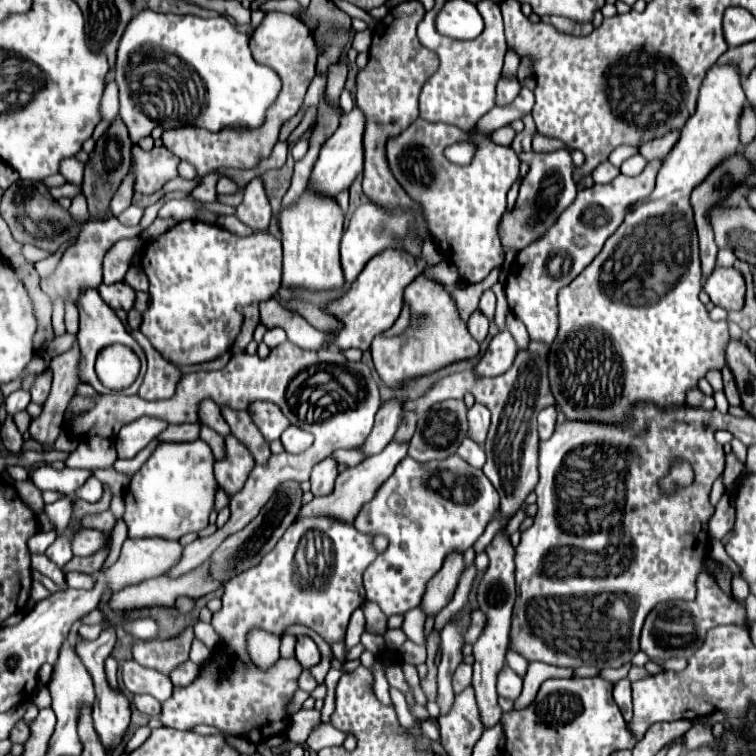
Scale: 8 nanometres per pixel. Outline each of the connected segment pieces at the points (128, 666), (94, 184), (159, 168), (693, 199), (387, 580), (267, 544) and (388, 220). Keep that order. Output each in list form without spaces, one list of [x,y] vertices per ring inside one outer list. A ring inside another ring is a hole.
[[[134,659],[126,661],[122,665],[122,681],[126,691],[130,693],[148,693],[152,697],[156,697],[158,701],[168,701],[172,695],[172,681],[166,679],[162,673],[142,667],[140,663],[136,663]]]
[[[116,117],[116,121],[112,123],[112,127],[106,131],[106,135],[102,135],[96,141],[96,149],[90,153],[90,159],[86,163],[86,171],[84,171],[84,193],[88,199],[88,221],[98,221],[102,219],[108,211],[110,211],[110,201],[112,195],[116,193],[120,181],[126,177],[128,169],[130,169],[130,137],[128,137],[128,129],[126,125],[120,121],[120,117]]]
[[[134,147],[132,153],[136,159],[136,183],[134,183],[136,193],[152,195],[166,181],[178,175],[176,167],[180,159],[172,155],[166,147],[154,147],[152,151],[142,151],[140,147]]]
[[[734,153],[732,157],[724,159],[722,163],[718,163],[710,175],[692,191],[690,195],[690,205],[694,209],[694,217],[696,217],[696,229],[698,229],[698,237],[700,237],[700,261],[702,261],[702,273],[704,277],[712,273],[712,269],[716,267],[716,253],[718,253],[718,247],[714,243],[714,233],[712,233],[712,225],[708,221],[708,213],[714,209],[714,207],[720,207],[724,205],[724,199],[730,195],[730,191],[734,187],[740,187],[746,183],[746,177],[750,177],[754,171],[754,161],[746,159],[742,153]]]
[[[450,455],[444,461],[428,461],[418,463],[410,457],[402,459],[390,479],[386,479],[380,489],[376,491],[374,499],[368,501],[354,519],[354,527],[362,533],[370,535],[386,535],[390,545],[388,549],[378,555],[378,559],[366,569],[364,573],[364,587],[366,599],[380,605],[380,609],[390,615],[404,615],[406,611],[420,605],[428,581],[440,571],[444,557],[452,549],[466,551],[476,543],[476,539],[484,533],[484,527],[492,519],[494,511],[498,509],[498,493],[494,485],[490,485],[488,477],[482,469],[468,465],[462,457]]]
[[[288,481],[288,483],[280,485],[278,491],[274,493],[274,497],[264,505],[264,509],[242,531],[226,537],[222,541],[222,545],[212,553],[212,557],[210,557],[212,579],[220,581],[220,585],[226,585],[228,579],[244,573],[248,567],[256,567],[256,563],[260,563],[260,559],[264,555],[268,555],[268,551],[272,551],[272,547],[276,547],[278,539],[284,535],[288,525],[298,517],[300,507],[302,507],[300,497],[302,497],[302,491],[300,491],[298,483]]]
[[[364,203],[356,209],[356,213],[350,219],[348,229],[342,235],[342,243],[340,243],[340,255],[342,255],[342,271],[346,277],[346,283],[350,285],[352,281],[356,281],[356,277],[360,275],[360,271],[364,269],[364,265],[378,253],[382,253],[388,247],[394,249],[402,249],[398,243],[394,243],[394,235],[416,235],[412,233],[408,227],[412,223],[414,215],[410,211],[396,211],[394,215],[390,215],[388,211],[382,211],[378,205],[374,203]]]

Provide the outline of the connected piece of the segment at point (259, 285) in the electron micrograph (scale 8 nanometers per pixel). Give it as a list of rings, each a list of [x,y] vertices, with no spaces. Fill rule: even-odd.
[[[188,219],[176,223],[176,227],[146,243],[140,265],[150,279],[150,305],[142,313],[140,331],[162,353],[162,357],[172,363],[206,363],[230,351],[242,329],[244,307],[264,303],[272,299],[272,295],[280,289],[282,243],[268,233],[236,237],[218,225]]]

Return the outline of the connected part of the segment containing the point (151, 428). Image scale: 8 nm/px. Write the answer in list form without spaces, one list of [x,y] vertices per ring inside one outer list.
[[[140,417],[140,419],[124,425],[116,437],[118,457],[120,459],[132,459],[156,435],[160,435],[166,427],[168,427],[168,423],[162,419],[156,419],[156,417]]]

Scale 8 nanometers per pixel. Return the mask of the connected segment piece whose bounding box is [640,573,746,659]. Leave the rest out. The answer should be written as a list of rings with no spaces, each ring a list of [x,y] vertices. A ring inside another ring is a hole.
[[[700,573],[696,581],[698,597],[694,601],[666,601],[658,603],[646,617],[640,637],[640,649],[650,659],[670,659],[670,657],[684,657],[688,659],[704,641],[708,629],[718,625],[742,625],[746,621],[744,605],[734,601],[720,591],[714,577],[710,573]]]

